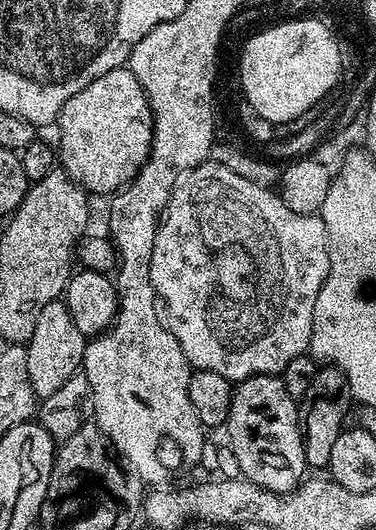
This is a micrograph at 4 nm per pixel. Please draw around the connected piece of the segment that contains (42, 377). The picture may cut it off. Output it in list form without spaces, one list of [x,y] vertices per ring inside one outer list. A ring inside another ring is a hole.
[[[51,299],[36,315],[32,336],[26,344],[26,369],[30,377],[32,392],[41,400],[50,397],[70,376],[81,370],[84,361],[84,344],[86,337],[74,325],[74,321],[68,312],[67,303],[60,299]]]

